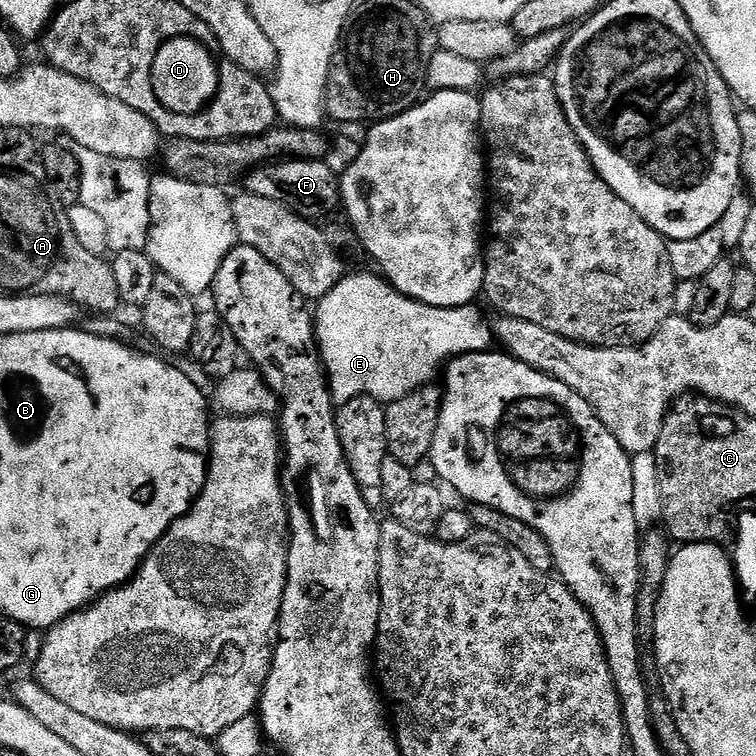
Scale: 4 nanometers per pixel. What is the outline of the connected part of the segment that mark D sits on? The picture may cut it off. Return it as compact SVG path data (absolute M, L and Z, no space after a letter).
M191 35L165 39L152 63L152 89L158 102L162 102L166 110L187 116L199 112L211 101L220 88L221 74L221 69L216 68L211 54L192 39Z

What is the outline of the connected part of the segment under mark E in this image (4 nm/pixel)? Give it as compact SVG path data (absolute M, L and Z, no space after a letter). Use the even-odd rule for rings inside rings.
M356 272L351 274L345 274L341 276L340 281L335 284L330 291L324 296L319 297L318 303L320 304L314 308L314 323L316 325L316 342L320 349L320 359L324 365L324 371L328 378L328 387L332 389L332 402L333 405L339 406L350 402L354 398L359 396L369 396L375 400L381 402L391 402L394 400L400 400L406 394L410 394L414 390L423 388L425 384L431 384L437 378L436 371L443 369L445 365L456 359L458 356L465 356L471 352L487 352L493 347L494 344L494 332L484 321L482 313L476 309L476 306L467 304L461 308L439 308L438 306L430 306L429 304L423 304L417 300L412 300L409 296L402 295L397 288L392 287L383 275L375 274L371 276L368 272Z

